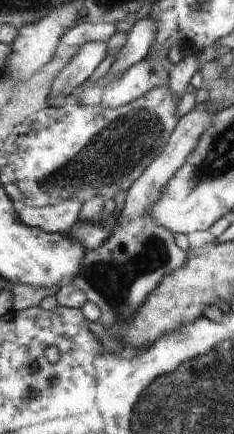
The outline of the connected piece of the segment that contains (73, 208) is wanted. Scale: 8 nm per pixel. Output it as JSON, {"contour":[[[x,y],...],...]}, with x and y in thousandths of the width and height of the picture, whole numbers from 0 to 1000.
{"contour":[[[303,456],[231,475],[77,472],[77,479],[103,518],[179,528],[192,537],[282,539],[338,509],[350,475],[342,461]]]}

